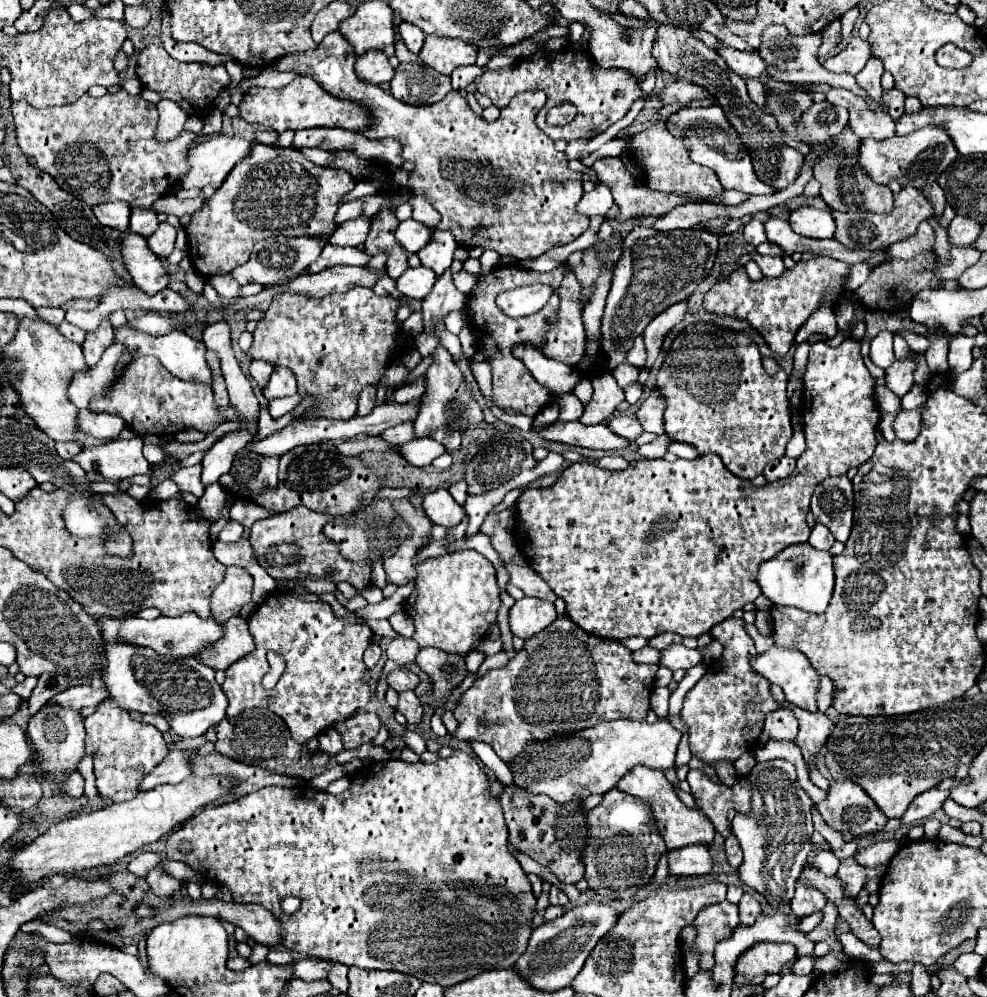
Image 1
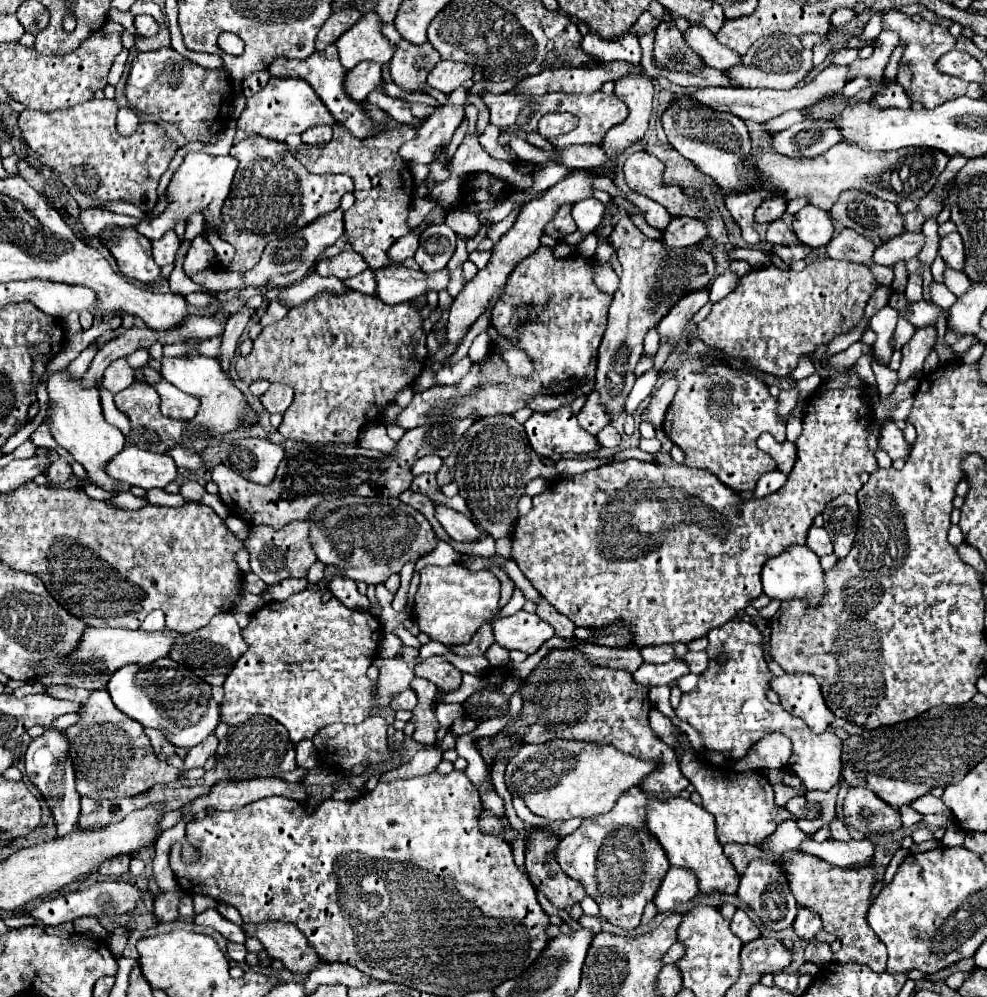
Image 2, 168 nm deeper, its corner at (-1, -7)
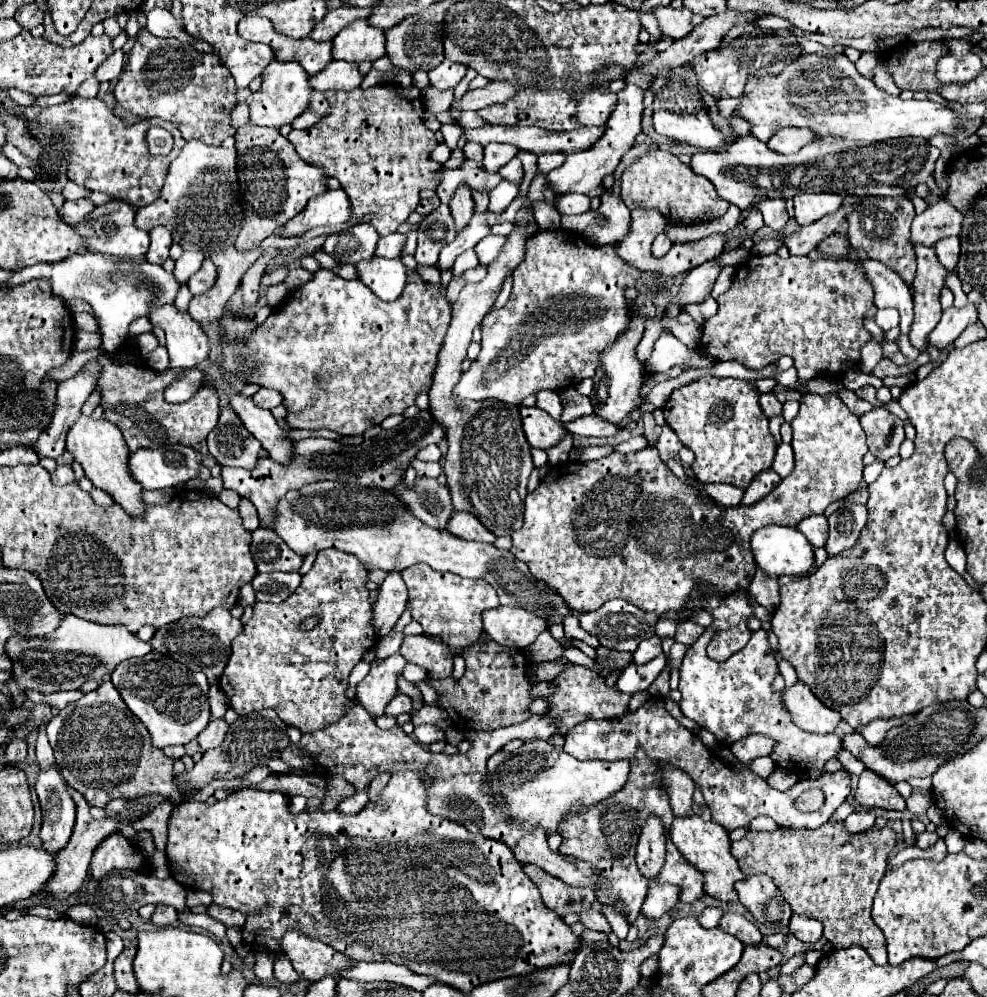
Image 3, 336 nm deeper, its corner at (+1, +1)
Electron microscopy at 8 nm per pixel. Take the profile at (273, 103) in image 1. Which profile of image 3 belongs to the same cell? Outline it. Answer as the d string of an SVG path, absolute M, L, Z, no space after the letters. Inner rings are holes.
M271 60L269 66L261 74L263 86L261 90L253 92L247 98L251 122L259 126L273 126L281 128L283 124L291 124L297 116L301 116L309 108L309 98L311 98L311 86L307 80L307 72L297 64L297 62L279 62Z

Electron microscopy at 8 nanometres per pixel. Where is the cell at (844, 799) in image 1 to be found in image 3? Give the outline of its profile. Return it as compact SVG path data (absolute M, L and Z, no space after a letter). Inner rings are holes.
M865 770L859 776L855 790L855 804L861 808L885 808L885 810L905 810L905 800L899 792L883 778Z

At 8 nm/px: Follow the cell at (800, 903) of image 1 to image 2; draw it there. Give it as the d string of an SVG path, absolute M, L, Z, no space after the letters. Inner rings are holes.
M799 908L797 918L795 918L795 922L793 922L793 930L795 930L795 934L797 934L799 938L811 942L811 940L815 940L817 934L823 930L821 918L817 916L817 912Z

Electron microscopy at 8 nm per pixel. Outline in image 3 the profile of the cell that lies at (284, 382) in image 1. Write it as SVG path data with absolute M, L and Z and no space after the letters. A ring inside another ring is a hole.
M259 388L259 392L253 394L253 400L255 400L255 404L259 404L259 408L273 410L275 406L279 406L283 402L283 396L281 396L281 392L271 390L271 388Z

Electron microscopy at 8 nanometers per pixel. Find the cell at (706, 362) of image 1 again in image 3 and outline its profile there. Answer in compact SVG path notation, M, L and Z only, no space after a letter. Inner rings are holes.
M703 376L677 388L665 402L663 414L683 446L693 450L695 462L691 468L703 484L723 482L745 490L755 474L773 464L777 442L769 432L769 418L761 410L759 392L753 382Z

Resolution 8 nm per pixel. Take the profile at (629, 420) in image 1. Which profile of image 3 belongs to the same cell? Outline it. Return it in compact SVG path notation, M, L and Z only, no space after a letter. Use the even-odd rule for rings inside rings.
M583 416L579 420L569 422L567 430L571 434L579 434L579 436L609 438L609 436L615 436L621 430L621 426L617 426L617 424L605 424L605 420L599 418L599 416Z

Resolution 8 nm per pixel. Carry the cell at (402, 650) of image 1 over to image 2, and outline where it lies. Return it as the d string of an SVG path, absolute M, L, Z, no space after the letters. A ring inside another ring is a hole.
M401 656L397 658L375 658L373 664L379 668L379 678L375 686L375 702L379 708L385 708L391 704L395 694L401 694L409 688L411 680L415 678L413 668L417 664L417 658L407 662Z

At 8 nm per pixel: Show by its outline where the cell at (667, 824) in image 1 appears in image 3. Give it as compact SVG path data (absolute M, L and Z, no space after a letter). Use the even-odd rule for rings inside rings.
M689 814L689 816L673 816L671 828L669 828L671 840L677 846L677 850L683 854L683 858L695 866L701 874L703 874L703 888L709 896L725 900L725 902L733 902L737 900L737 892L733 888L733 884L737 880L743 880L743 872L737 866L737 860L731 856L729 852L729 834L713 822L705 822L699 814Z

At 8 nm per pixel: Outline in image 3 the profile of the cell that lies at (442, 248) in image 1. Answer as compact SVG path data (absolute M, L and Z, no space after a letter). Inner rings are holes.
M439 206L435 212L425 216L417 230L417 252L415 260L421 266L435 266L437 256L445 244L455 238L455 224L451 220L449 208Z

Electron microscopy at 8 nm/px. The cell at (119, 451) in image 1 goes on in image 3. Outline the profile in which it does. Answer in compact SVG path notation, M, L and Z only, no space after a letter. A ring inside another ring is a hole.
M139 448L129 454L129 472L143 490L177 486L199 474L201 454L193 448L169 448L169 460L161 448Z

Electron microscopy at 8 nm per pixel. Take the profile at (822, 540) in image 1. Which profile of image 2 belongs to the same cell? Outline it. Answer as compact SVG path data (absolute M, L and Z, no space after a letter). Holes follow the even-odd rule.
M811 526L809 528L809 532L807 532L807 546L817 556L825 556L825 554L831 554L833 552L833 544L831 544L829 534L825 532L825 528L817 528L817 526Z

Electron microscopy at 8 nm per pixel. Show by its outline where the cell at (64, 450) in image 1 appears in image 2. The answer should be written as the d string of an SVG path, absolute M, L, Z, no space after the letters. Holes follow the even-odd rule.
M59 458L59 460L51 462L51 466L47 470L47 476L49 476L51 484L65 484L73 476L73 470L71 470L71 466L69 466L67 460Z

